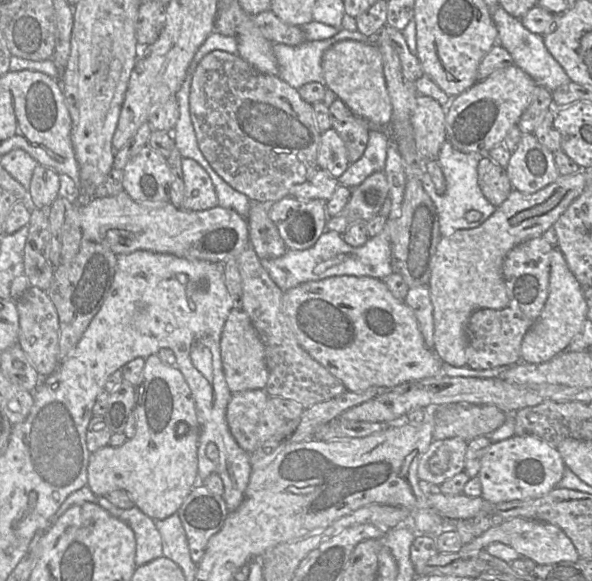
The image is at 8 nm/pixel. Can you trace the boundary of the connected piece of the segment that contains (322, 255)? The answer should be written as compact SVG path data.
M386 224L378 235L369 238L360 247L352 247L343 240L341 234L325 230L316 243L308 249L288 249L281 257L262 259L260 261L272 281L283 292L305 282L319 281L333 276L368 276L384 280L393 273L391 266L390 227Z

